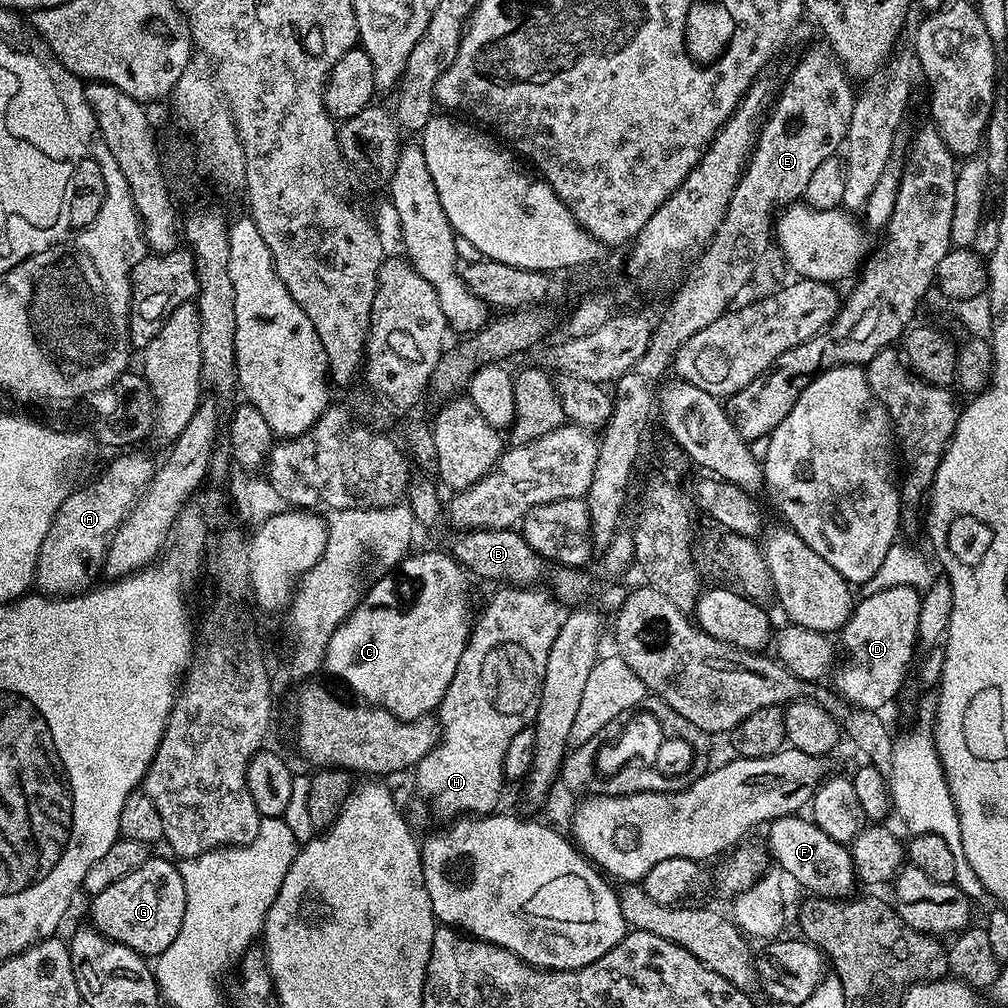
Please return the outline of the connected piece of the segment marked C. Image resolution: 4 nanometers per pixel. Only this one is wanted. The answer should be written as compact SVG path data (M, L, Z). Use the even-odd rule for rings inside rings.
M447 551L441 552L416 552L404 557L395 565L389 576L384 576L381 580L376 580L372 584L372 589L368 593L359 597L355 608L349 612L339 626L334 630L328 645L324 647L323 671L329 672L332 676L337 676L340 680L345 680L358 695L361 701L369 705L384 708L385 711L397 717L399 720L416 720L420 716L426 716L435 713L440 707L442 698L446 694L446 686L450 686L450 678L454 678L454 670L458 670L458 658L462 658L462 650L468 644L468 634L470 631L470 616L468 620L468 580L469 573L465 567L459 563Z

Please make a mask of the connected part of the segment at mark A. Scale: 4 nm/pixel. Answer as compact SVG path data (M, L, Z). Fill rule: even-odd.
M133 450L127 459L105 467L100 478L85 488L69 491L62 506L54 514L54 522L42 542L40 557L36 563L34 588L49 598L63 598L87 592L93 587L92 580L104 570L108 544L120 523L128 516L128 510L136 502L150 482L154 471L140 450Z

